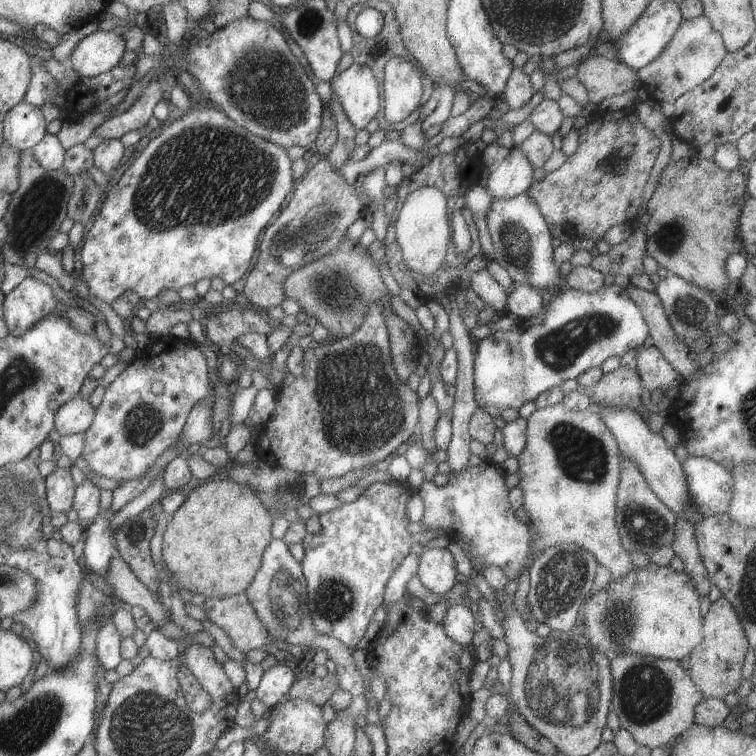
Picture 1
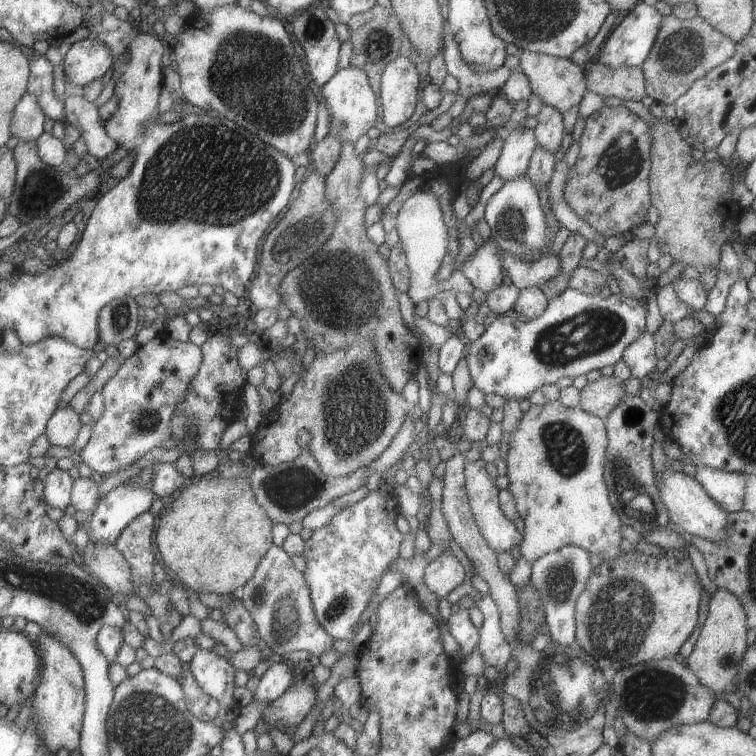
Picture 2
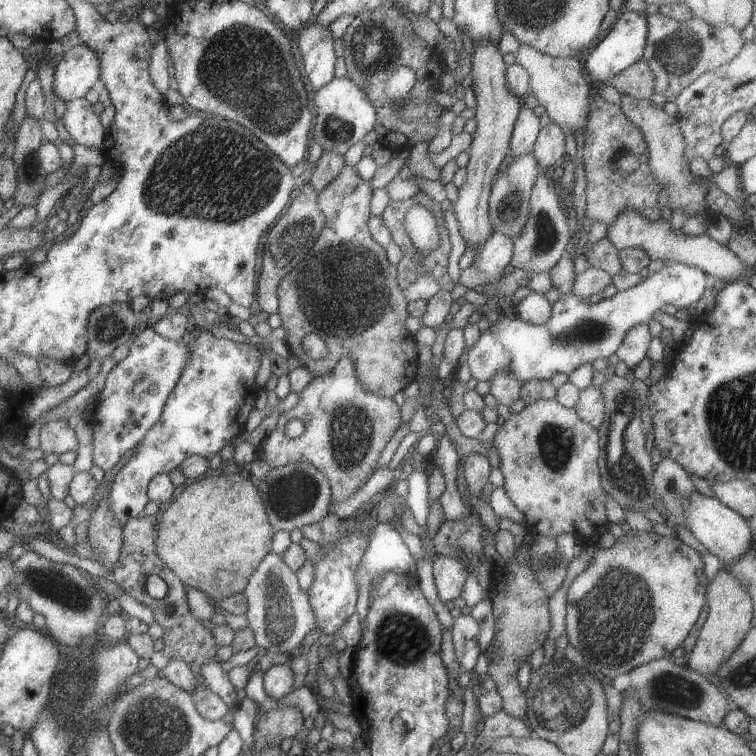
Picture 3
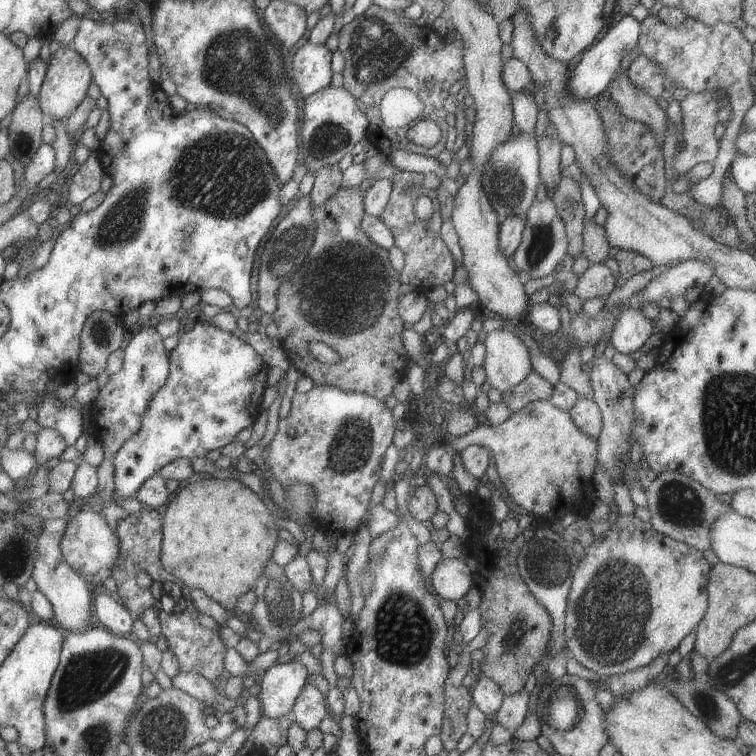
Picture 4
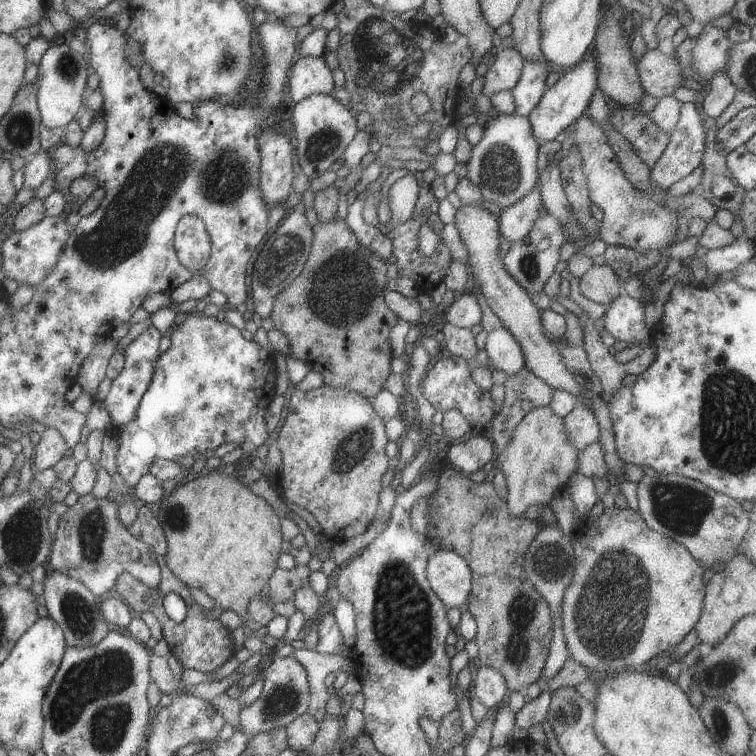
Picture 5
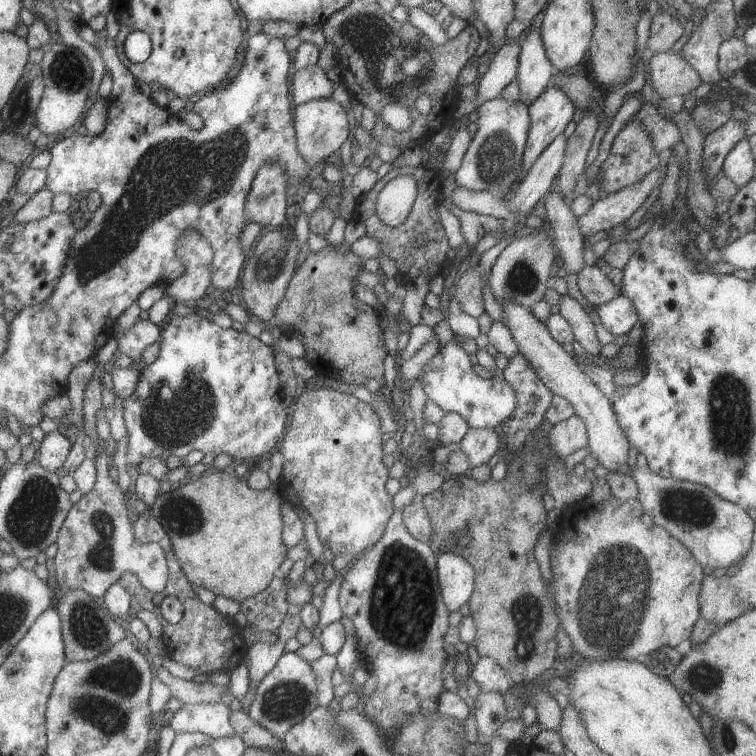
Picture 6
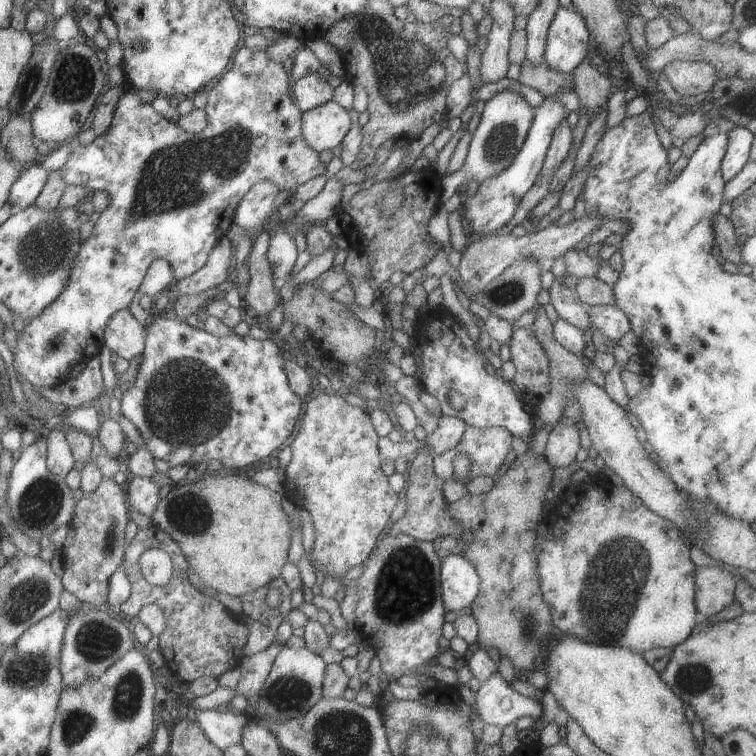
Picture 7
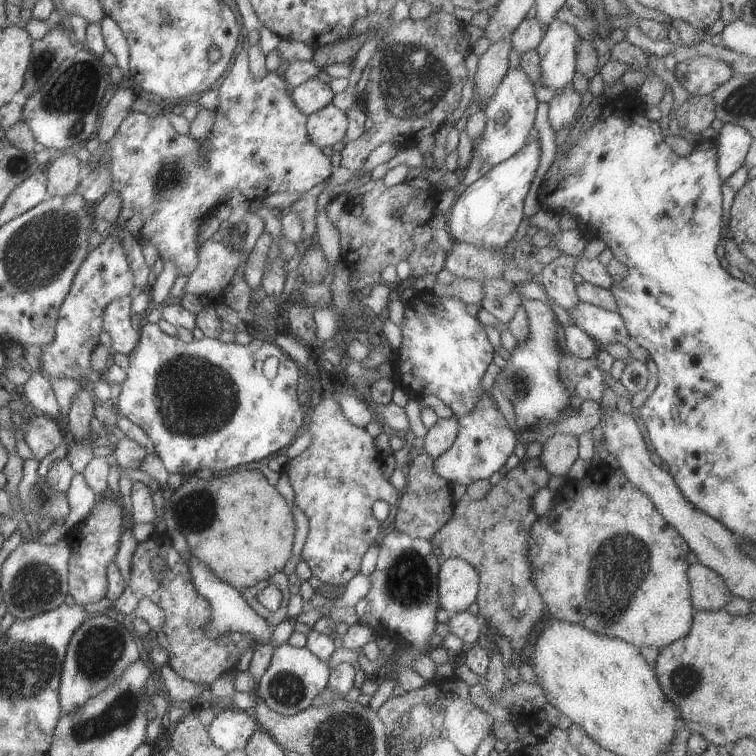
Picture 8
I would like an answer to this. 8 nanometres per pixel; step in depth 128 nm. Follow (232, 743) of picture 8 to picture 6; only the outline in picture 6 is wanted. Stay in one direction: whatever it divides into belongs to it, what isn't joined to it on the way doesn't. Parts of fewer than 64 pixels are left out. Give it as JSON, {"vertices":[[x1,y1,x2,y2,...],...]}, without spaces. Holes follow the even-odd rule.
{"vertices":[[184,703,181,709,173,712,169,725,176,735,181,732,203,733,211,738,221,740,222,738,233,738,237,734,234,724,231,722,231,708,229,708,229,705,225,705,225,703]]}

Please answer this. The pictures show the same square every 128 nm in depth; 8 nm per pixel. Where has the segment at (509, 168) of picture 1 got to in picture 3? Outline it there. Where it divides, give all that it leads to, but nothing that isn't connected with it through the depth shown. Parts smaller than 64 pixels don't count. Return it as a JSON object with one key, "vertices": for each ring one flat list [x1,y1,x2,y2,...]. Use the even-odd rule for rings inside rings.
{"vertices":[[521,104,509,139,508,152,511,152,513,158,532,152,539,130,541,130,539,117,533,113,533,110,524,108]]}

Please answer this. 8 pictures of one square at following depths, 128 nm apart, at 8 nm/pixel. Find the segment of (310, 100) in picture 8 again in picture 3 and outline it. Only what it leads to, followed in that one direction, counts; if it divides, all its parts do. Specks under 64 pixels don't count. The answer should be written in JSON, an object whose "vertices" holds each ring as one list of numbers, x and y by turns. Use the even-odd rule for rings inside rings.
{"vertices":[[312,21,298,34,303,67,315,92,335,78,335,36,329,26]]}

